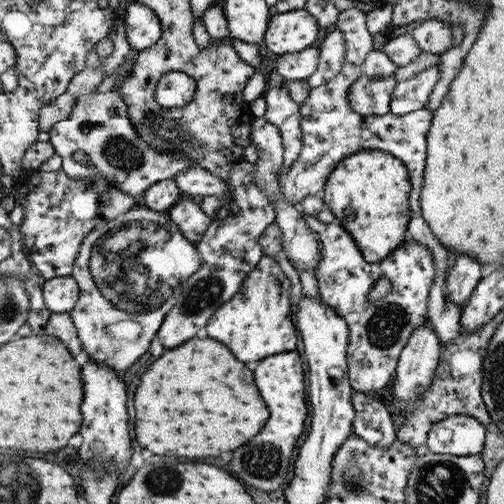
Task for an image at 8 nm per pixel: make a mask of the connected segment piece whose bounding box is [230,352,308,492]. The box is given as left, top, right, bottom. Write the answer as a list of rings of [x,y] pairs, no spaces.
[[[286,352],[262,360],[256,368],[256,384],[260,384],[260,392],[264,392],[268,408],[272,408],[272,420],[268,420],[268,428],[264,428],[260,436],[254,436],[248,444],[232,452],[230,470],[238,480],[244,480],[258,490],[268,492],[280,488],[288,480],[296,442],[304,434],[304,420],[308,408],[304,400],[306,386],[300,356],[296,352]]]

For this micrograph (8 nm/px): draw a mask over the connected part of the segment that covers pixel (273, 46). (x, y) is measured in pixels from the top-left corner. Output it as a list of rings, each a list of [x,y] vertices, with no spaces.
[[[306,9],[274,13],[264,42],[274,54],[286,55],[312,47],[318,32],[317,20]]]

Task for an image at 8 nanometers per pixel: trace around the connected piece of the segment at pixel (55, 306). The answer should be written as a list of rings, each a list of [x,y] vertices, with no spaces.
[[[71,274],[64,277],[46,279],[44,302],[52,312],[72,311],[80,296],[79,282]]]

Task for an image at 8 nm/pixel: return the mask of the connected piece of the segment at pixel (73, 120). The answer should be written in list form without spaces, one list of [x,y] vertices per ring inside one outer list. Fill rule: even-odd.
[[[96,90],[80,95],[66,120],[56,122],[50,130],[50,144],[57,154],[62,156],[62,170],[74,180],[104,178],[112,186],[120,188],[120,192],[128,196],[142,198],[144,191],[150,185],[174,176],[182,170],[192,168],[192,161],[182,157],[182,154],[156,151],[150,144],[143,142],[137,136],[134,125],[128,119],[128,107],[123,101],[120,91],[110,90],[97,93]],[[82,150],[82,162],[74,160],[74,154]]]

